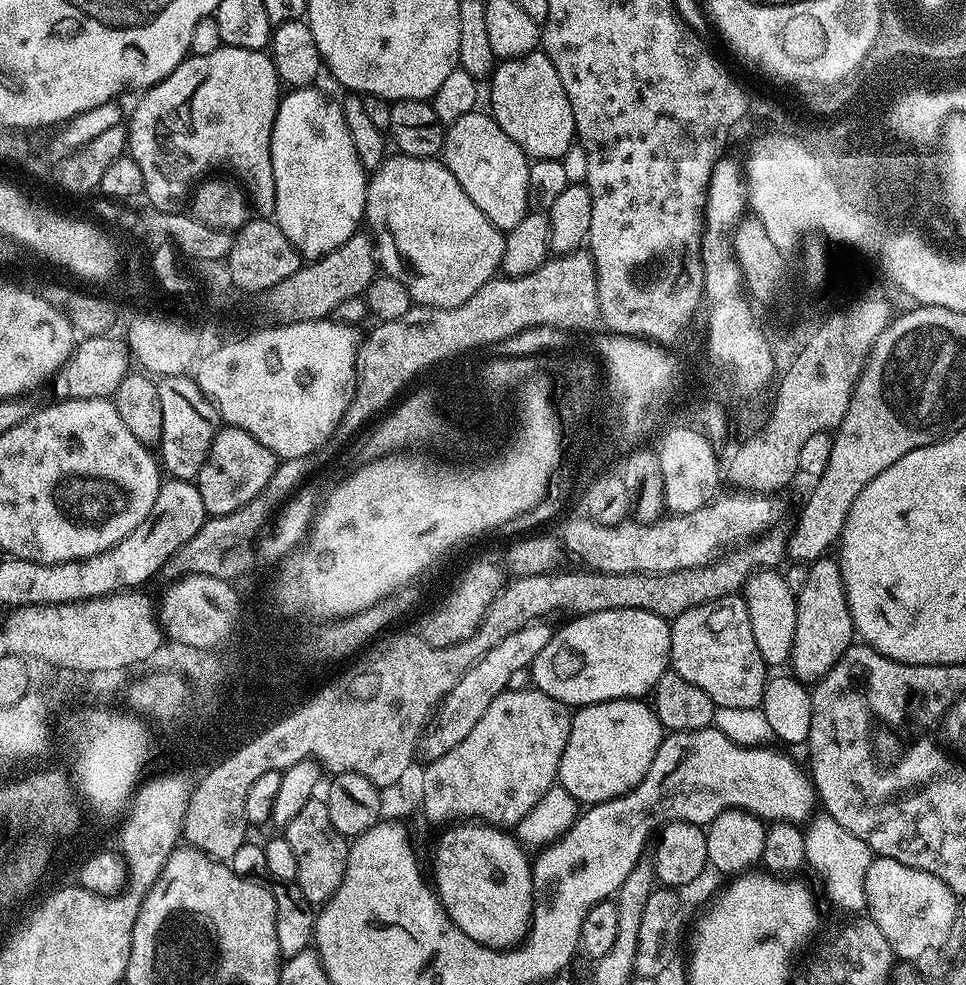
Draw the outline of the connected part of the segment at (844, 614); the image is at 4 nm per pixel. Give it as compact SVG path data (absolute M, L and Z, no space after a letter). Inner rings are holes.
M821 558L808 564L806 583L802 590L796 593L796 613L798 622L794 622L794 646L790 661L791 675L801 682L815 682L823 680L833 666L846 654L846 650L854 643L854 629L852 627L852 615L846 598L846 590L842 582L839 563L835 559Z

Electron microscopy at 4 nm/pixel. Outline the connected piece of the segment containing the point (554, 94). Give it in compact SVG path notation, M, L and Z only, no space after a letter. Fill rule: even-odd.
M537 50L519 56L513 60L500 60L491 77L493 120L510 134L510 138L532 160L559 160L574 145L576 127L574 126L574 110L570 110L570 98L566 98L566 90L562 86L562 78L558 78L558 70L554 70L554 62L543 50Z

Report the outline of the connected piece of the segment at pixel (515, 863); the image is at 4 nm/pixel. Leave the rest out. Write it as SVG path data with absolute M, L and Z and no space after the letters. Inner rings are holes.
M464 822L459 826L449 827L448 830L449 832L436 844L436 880L434 879L434 891L439 896L440 904L446 910L446 914L455 922L458 930L462 930L462 934L474 938L474 942L478 942L487 948L511 950L523 944L528 935L528 930L532 926L532 865L530 856L524 853L527 851L511 831L501 830L495 826L485 826L480 822Z

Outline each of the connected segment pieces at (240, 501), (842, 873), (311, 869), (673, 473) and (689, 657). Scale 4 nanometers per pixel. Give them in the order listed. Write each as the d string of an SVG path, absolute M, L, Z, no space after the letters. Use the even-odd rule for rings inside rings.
M231 426L221 427L208 451L206 462L195 478L195 485L202 494L205 513L209 517L225 516L253 500L270 482L278 458L258 438L246 430Z
M826 814L819 815L813 815L803 829L804 841L806 842L805 861L816 867L821 880L824 882L825 892L842 911L856 912L852 914L863 913L866 908L866 870L870 868L874 853L870 850L870 846L866 846L866 842L862 842L862 838L854 838L854 834L850 834L850 830L844 829L843 826L838 826L838 822L834 822L834 818L830 818Z
M313 798L294 814L294 818L283 829L282 835L290 842L290 850L298 865L298 874L294 883L306 894L306 898L314 906L323 906L342 886L342 878L348 865L349 837L338 834L334 830L334 822L330 822L330 810L326 810L323 799Z
M669 427L663 433L665 436L661 438L660 448L658 447L662 466L664 507L669 513L678 516L685 516L702 506L711 504L717 495L716 487L719 486L720 480L722 484L722 464L716 461L717 449L699 427L691 427Z
M733 594L717 600L694 606L671 621L672 659L671 671L682 674L686 682L694 682L698 690L706 690L717 708L722 706L750 706L759 708L764 688L770 682L770 668L765 664L762 654L758 654L758 642L754 642L754 630L750 626L750 614L746 610L743 595Z

